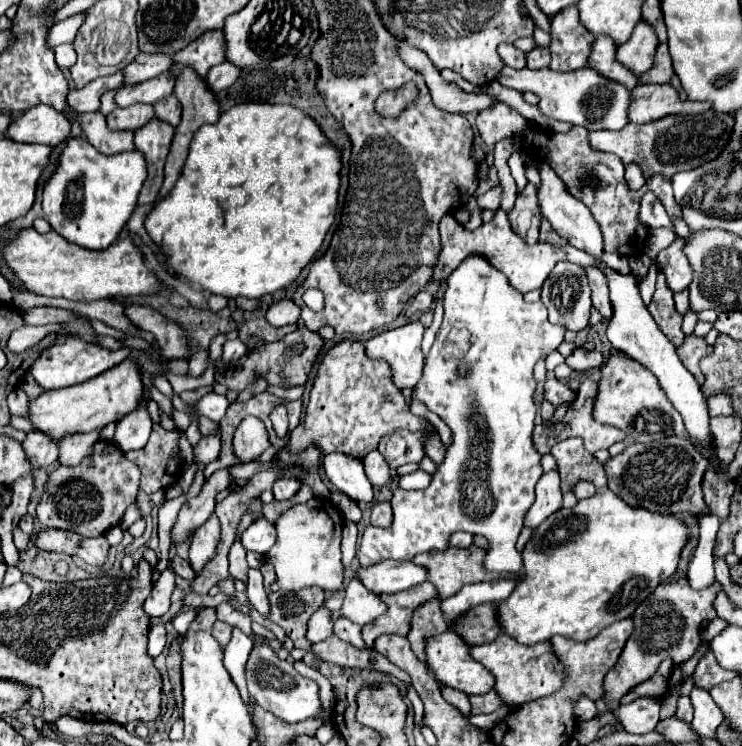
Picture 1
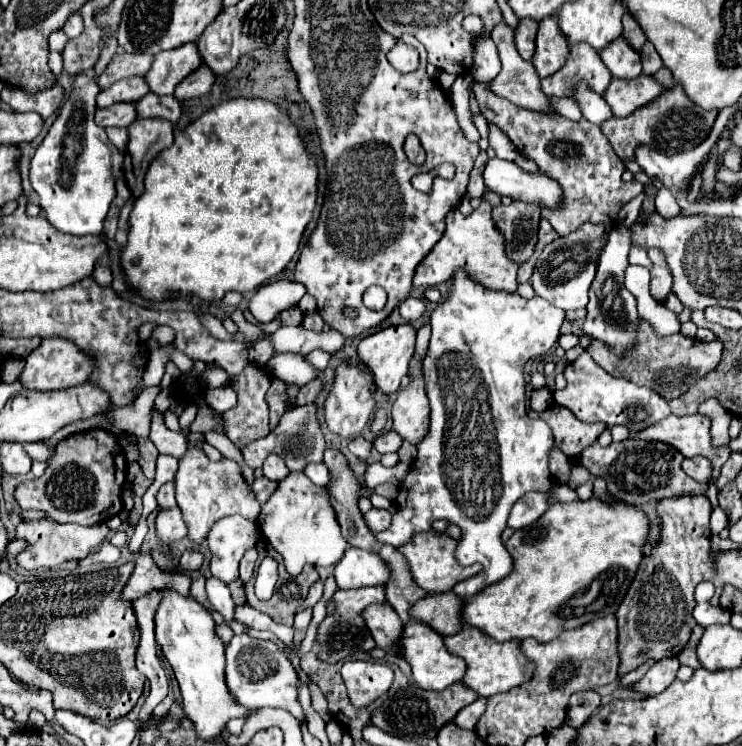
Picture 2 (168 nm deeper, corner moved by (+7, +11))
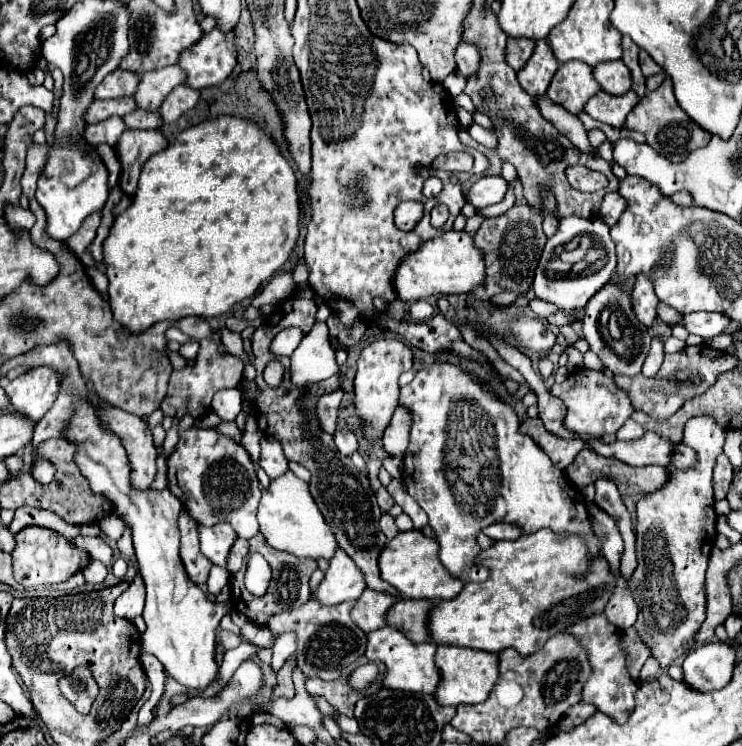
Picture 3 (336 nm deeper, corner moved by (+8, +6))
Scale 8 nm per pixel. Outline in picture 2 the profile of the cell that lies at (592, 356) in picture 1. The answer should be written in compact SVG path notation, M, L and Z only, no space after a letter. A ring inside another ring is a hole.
M641 319L639 325L637 325L635 349L629 349L623 357L611 353L611 349L607 349L607 345L601 345L601 341L591 341L591 345L585 351L607 373L611 373L615 377L625 377L625 379L629 379L629 381L633 381L637 385L649 385L661 397L671 401L671 399L683 395L693 385L693 381L705 377L709 371L715 369L715 365L721 361L723 345L719 341L705 343L705 341L699 341L699 339L685 337L681 333L659 337L655 333L655 329L651 327L651 323Z

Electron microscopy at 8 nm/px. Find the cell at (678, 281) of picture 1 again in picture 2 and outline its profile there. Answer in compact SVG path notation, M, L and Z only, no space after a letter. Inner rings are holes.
M649 249L649 259L653 261L651 271L651 295L657 301L663 301L671 293L671 273L667 269L667 261L663 261L663 253L659 249Z

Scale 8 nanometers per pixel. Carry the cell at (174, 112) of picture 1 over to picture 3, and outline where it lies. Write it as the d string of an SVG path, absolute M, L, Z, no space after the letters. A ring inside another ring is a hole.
M134 110L124 118L124 124L128 130L154 130L160 128L160 116L158 112L146 112L146 110Z

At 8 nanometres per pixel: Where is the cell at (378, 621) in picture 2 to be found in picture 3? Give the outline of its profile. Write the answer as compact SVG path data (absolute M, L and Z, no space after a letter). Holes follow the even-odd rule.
M366 588L354 604L354 610L352 610L354 624L360 626L364 632L378 630L378 628L386 626L384 614L386 614L386 610L390 610L390 606L394 602L396 602L396 598L392 594Z

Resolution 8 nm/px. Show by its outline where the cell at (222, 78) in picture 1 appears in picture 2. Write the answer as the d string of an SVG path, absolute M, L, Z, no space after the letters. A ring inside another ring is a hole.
M201 65L199 69L195 69L191 75L187 75L177 87L175 87L175 97L179 101L185 101L185 99L193 99L193 97L199 97L199 95L205 95L211 85L215 83L215 77L211 73L211 69L207 69L207 65Z

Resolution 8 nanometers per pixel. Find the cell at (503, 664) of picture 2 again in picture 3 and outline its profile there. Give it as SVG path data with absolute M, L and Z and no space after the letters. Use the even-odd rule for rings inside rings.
M438 646L434 662L440 672L440 682L438 688L434 690L434 698L440 706L480 704L488 698L490 690L498 682L498 656L490 652L466 650L458 646Z

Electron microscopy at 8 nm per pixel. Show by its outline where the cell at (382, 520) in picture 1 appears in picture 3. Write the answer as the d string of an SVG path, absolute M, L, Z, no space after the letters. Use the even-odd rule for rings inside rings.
M382 514L382 518L380 518L380 530L386 534L388 540L394 538L400 532L396 522L394 522L394 516L390 516L390 514Z

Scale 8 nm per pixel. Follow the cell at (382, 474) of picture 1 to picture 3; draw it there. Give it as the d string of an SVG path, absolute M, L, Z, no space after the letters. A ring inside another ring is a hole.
M336 430L334 432L334 442L336 442L336 448L346 456L356 452L356 448L358 448L358 440L350 430Z

